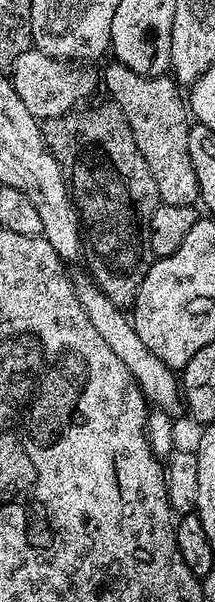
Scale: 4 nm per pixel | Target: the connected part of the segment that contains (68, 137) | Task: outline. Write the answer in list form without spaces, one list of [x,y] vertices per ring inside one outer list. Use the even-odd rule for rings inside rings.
[[[117,105],[95,106],[92,110],[79,110],[48,118],[42,123],[43,139],[47,150],[57,160],[63,170],[63,179],[67,182],[67,193],[79,214],[79,224],[83,236],[82,253],[87,254],[87,266],[95,285],[105,292],[115,306],[134,307],[135,297],[141,288],[141,280],[149,272],[153,255],[147,229],[153,212],[160,206],[157,183],[153,181],[153,172],[133,140],[133,132],[125,120],[123,110]]]

